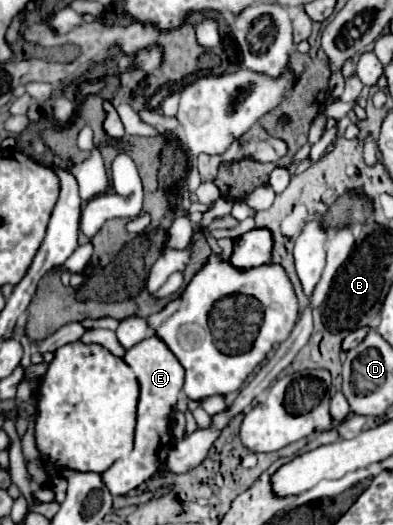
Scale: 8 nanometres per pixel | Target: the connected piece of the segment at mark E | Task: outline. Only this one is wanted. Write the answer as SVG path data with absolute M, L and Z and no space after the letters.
M151 336L137 346L129 348L123 360L134 370L139 382L140 395L137 404L137 428L135 428L135 446L129 456L117 460L109 470L101 474L107 490L113 496L125 496L131 490L139 488L151 480L165 464L165 458L173 446L171 436L171 412L177 404L177 396L183 386L183 366L177 362L173 352L157 336Z

